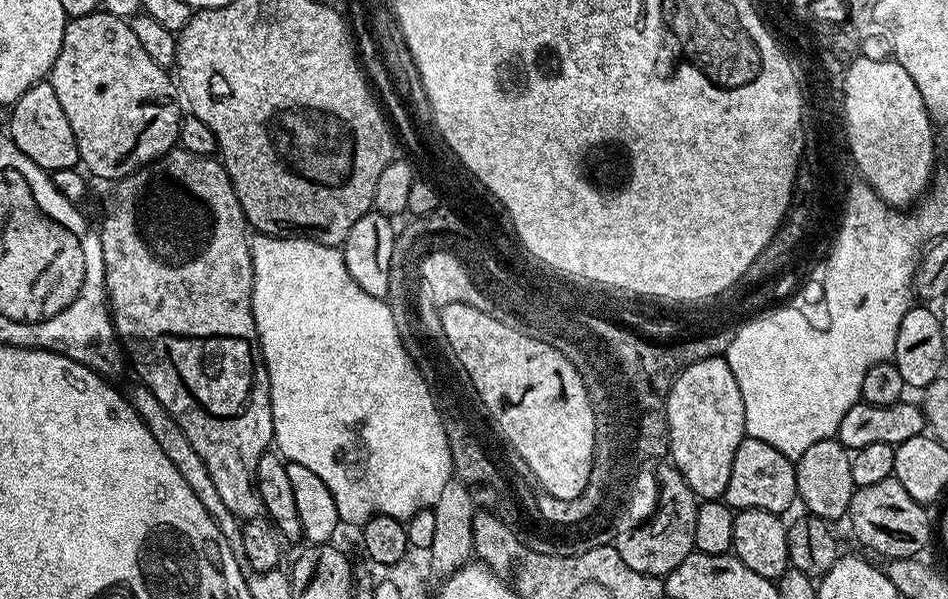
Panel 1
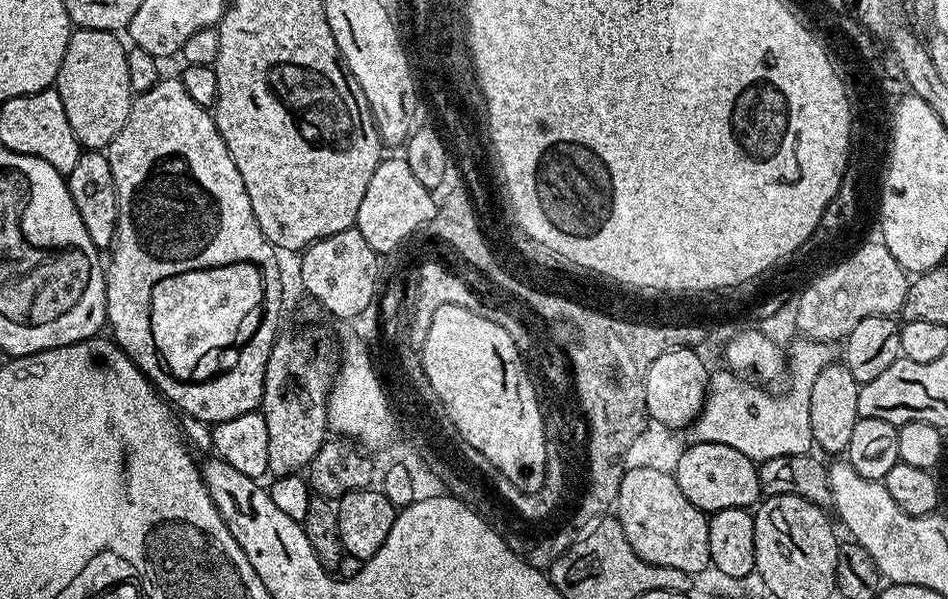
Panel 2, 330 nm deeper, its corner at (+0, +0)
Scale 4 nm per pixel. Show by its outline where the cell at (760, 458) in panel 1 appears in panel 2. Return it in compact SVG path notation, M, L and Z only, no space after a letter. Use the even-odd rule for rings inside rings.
M718 442L688 444L674 475L682 494L686 494L686 498L690 498L690 502L705 514L731 508L751 509L762 496L757 461L746 458L746 454L734 450L734 446L722 446Z

